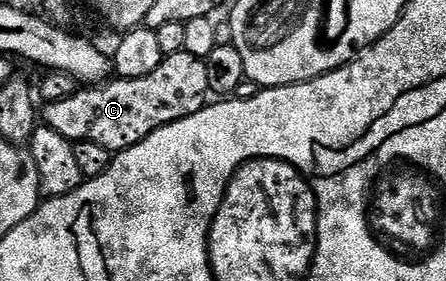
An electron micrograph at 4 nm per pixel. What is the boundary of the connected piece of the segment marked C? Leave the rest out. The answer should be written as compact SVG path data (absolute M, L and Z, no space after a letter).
M189 52L171 55L151 75L143 75L143 79L110 79L100 85L78 88L67 99L48 102L45 110L40 110L40 120L44 128L59 131L63 139L99 143L99 147L107 147L114 155L135 147L135 143L143 143L159 127L195 115L210 100L204 60Z

